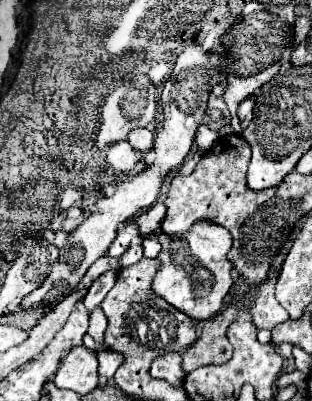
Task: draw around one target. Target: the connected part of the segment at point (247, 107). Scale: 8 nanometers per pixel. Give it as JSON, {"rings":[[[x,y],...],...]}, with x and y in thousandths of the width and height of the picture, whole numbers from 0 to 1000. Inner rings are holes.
{"rings":[[[795,244],[795,249],[782,249],[782,254],[769,259],[769,269],[763,269],[763,294],[769,294],[776,319],[788,319],[795,304],[808,299],[808,274],[814,274],[814,244]]]}

